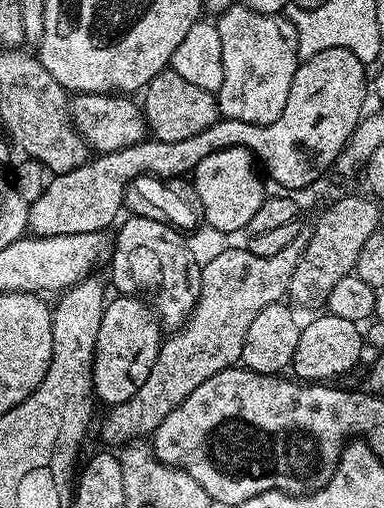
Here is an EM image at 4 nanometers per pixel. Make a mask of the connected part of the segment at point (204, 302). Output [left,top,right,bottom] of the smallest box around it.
[103,235,307,447]

